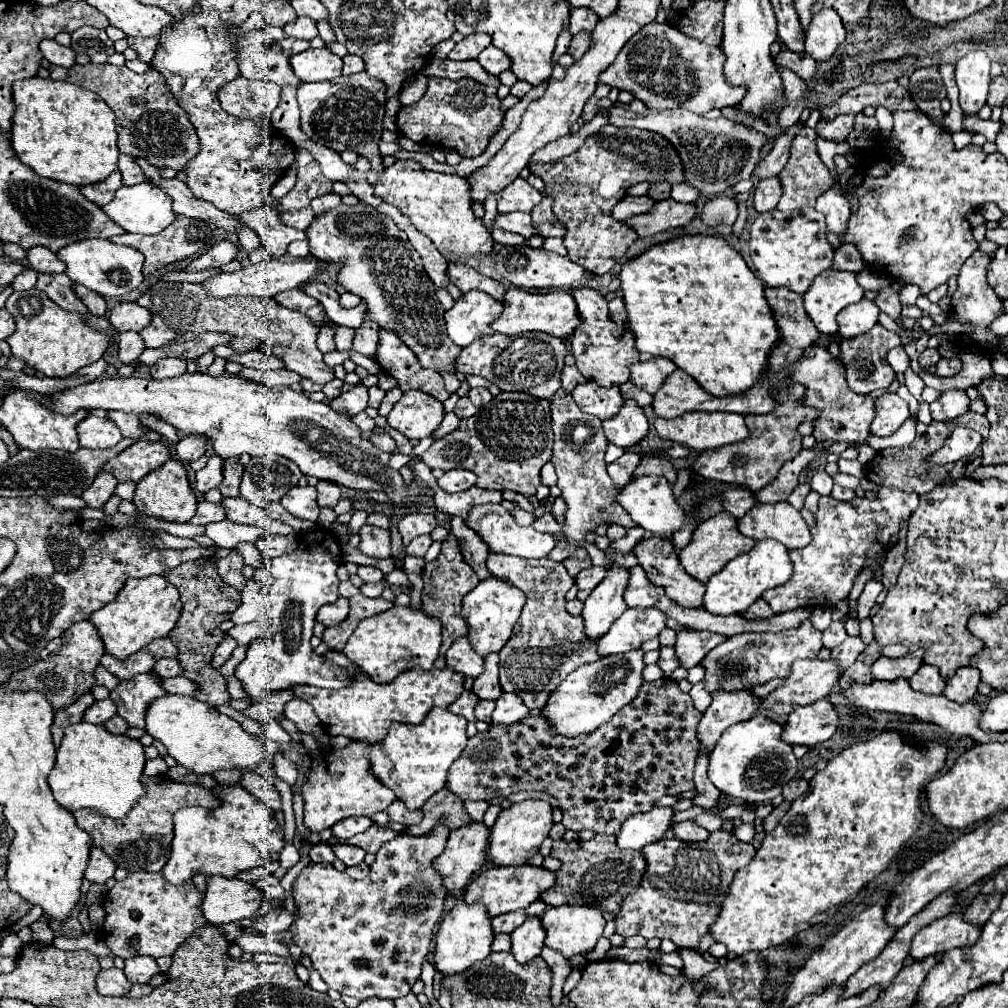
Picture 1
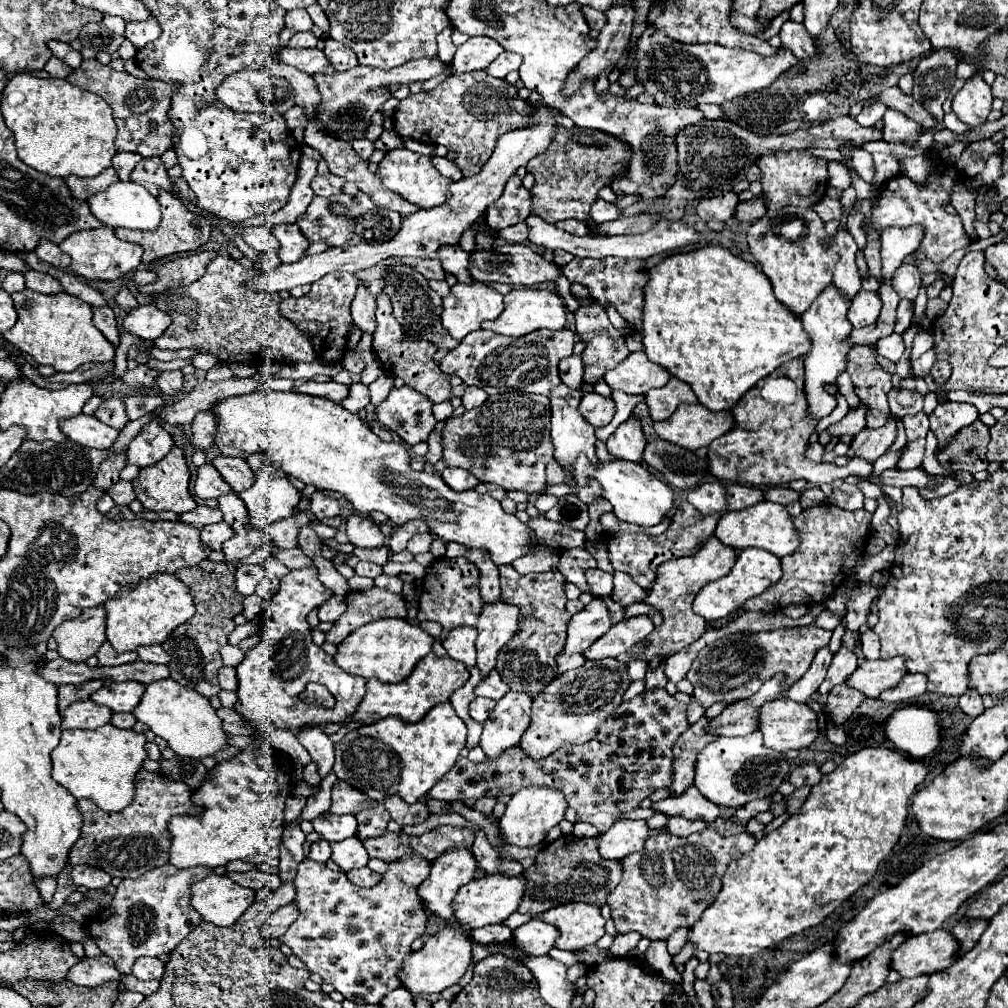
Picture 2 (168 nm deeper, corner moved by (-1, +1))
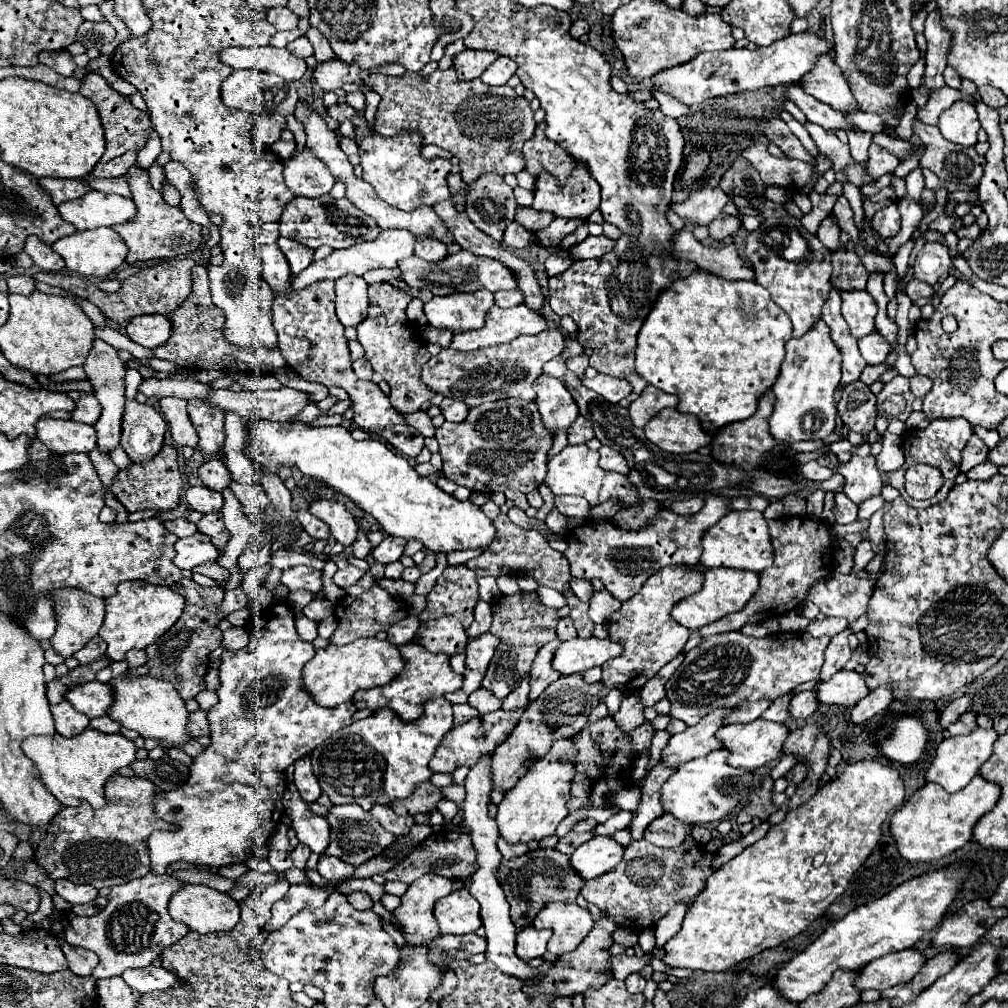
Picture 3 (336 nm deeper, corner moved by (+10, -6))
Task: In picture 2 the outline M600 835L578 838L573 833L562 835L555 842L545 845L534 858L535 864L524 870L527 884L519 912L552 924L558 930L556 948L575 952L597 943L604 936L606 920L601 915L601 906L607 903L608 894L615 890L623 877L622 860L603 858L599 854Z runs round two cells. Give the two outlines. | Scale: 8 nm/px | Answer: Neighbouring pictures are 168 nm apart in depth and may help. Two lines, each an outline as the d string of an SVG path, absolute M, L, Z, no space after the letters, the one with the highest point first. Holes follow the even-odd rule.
M572 833L545 845L534 858L535 864L522 873L527 884L518 911L535 918L554 906L568 903L586 903L601 909L607 903L608 894L621 882L623 865L622 860L603 858L599 854L600 840L600 835L578 838Z
M568 903L554 906L540 915L540 919L558 930L556 948L575 952L597 943L604 936L606 920L600 908L586 903Z

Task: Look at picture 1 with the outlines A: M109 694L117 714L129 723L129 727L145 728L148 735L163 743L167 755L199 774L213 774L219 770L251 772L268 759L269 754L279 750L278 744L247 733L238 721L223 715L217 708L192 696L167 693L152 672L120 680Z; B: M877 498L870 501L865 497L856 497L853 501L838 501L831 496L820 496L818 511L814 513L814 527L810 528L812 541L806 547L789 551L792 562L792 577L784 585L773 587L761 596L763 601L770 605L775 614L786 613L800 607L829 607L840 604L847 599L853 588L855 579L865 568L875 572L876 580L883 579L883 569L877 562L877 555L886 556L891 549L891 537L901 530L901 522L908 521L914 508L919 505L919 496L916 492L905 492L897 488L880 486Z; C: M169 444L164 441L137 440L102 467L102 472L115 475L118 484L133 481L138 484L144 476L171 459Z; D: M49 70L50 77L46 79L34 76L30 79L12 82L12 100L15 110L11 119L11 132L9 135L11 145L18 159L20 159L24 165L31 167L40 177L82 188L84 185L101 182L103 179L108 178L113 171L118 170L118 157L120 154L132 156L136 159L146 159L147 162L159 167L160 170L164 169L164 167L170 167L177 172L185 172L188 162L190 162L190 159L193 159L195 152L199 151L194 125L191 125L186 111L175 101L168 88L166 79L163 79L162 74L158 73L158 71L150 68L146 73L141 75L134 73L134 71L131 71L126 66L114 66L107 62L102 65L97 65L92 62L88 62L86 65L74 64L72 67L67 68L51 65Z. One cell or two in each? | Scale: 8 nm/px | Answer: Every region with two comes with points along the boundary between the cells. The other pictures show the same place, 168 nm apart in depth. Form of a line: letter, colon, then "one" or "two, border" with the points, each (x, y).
A: two, border (166, 694), (161, 694), (147, 706), (144, 716), (145, 727)
B: one
C: one
D: two, border (49, 78), (66, 80), (88, 88), (109, 107), (114, 115), (116, 145), (120, 153)

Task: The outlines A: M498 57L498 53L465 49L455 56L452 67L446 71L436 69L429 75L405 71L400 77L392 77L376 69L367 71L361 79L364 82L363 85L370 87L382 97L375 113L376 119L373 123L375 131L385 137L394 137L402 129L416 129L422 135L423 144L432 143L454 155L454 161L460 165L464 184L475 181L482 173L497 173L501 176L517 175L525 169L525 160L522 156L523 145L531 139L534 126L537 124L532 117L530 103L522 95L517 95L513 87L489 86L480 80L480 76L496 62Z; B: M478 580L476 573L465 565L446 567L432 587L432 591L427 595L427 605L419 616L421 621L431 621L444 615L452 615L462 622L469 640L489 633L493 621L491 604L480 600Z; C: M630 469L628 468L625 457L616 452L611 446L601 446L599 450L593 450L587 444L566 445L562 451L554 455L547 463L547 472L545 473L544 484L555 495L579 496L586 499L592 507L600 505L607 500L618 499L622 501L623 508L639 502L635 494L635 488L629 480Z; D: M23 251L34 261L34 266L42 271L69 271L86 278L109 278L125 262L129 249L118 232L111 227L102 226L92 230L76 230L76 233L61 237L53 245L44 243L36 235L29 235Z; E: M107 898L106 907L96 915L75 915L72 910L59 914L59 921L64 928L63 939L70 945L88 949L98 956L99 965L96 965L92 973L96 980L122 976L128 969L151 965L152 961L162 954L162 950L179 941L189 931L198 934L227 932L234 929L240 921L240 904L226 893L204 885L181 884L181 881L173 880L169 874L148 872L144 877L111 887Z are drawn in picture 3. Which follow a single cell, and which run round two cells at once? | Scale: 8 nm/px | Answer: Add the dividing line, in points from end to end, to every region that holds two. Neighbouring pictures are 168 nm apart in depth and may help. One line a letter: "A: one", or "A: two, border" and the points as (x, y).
A: two, border (453, 66), (452, 68), (461, 80), (479, 78)
B: two, border (479, 599), (474, 607), (473, 620), (467, 629)
C: two, border (599, 450), (598, 463), (605, 470), (615, 471), (621, 475), (628, 476)
D: two, border (51, 245), (51, 248), (65, 263), (67, 270)
E: two, border (183, 884), (169, 899), (167, 911), (174, 920), (182, 923), (189, 930)

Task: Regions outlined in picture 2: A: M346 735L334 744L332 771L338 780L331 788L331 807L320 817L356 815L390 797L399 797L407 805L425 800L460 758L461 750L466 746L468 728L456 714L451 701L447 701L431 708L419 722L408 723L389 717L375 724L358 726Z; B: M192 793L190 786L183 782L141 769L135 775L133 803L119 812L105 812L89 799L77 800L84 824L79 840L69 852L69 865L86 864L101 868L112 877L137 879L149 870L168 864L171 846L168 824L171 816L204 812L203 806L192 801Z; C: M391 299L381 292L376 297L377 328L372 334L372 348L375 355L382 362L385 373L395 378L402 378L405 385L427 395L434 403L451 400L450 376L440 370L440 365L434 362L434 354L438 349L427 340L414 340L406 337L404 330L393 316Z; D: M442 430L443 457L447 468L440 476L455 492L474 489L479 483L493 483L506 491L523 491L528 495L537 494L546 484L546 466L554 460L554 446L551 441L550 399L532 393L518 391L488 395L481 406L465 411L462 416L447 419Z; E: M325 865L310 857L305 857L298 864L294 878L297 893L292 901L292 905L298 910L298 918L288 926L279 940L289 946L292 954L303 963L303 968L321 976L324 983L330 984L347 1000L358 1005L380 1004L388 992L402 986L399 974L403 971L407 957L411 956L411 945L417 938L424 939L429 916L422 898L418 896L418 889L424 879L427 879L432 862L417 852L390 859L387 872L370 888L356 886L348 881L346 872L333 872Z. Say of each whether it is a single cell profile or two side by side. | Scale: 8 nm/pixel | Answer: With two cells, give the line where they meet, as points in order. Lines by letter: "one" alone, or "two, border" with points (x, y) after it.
A: two, border (338, 779), (342, 779), (362, 789), (380, 802)
B: one
C: one
D: two, border (447, 467), (466, 469), (479, 482)
E: one

